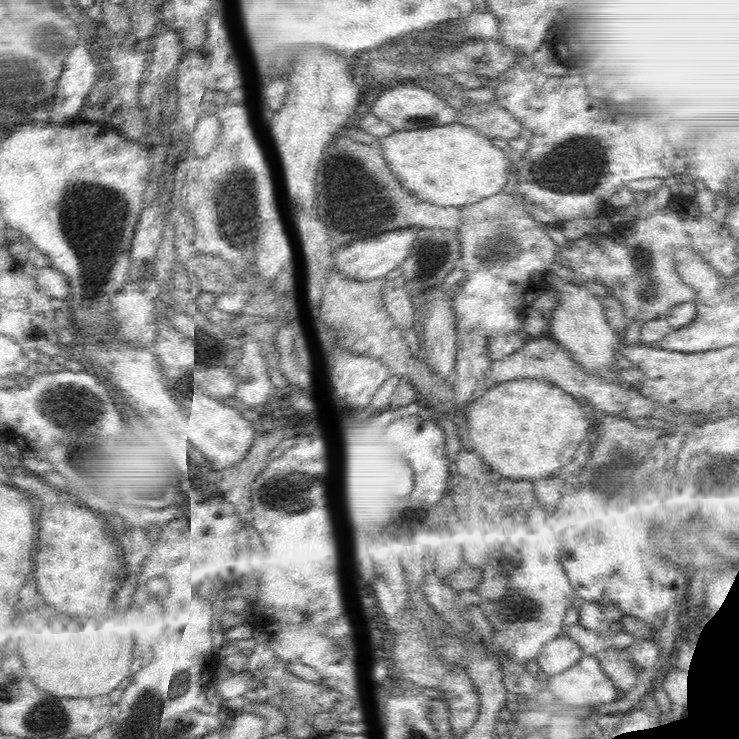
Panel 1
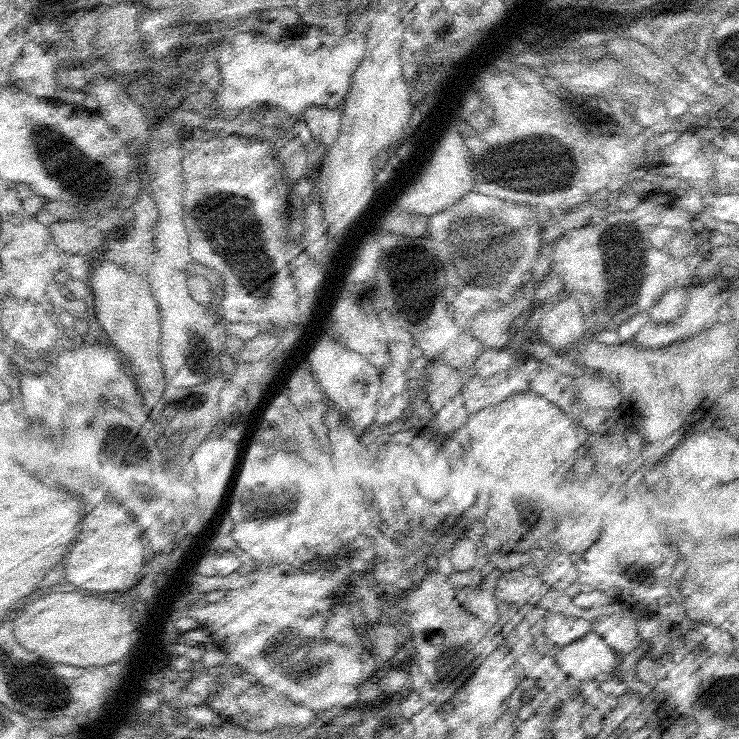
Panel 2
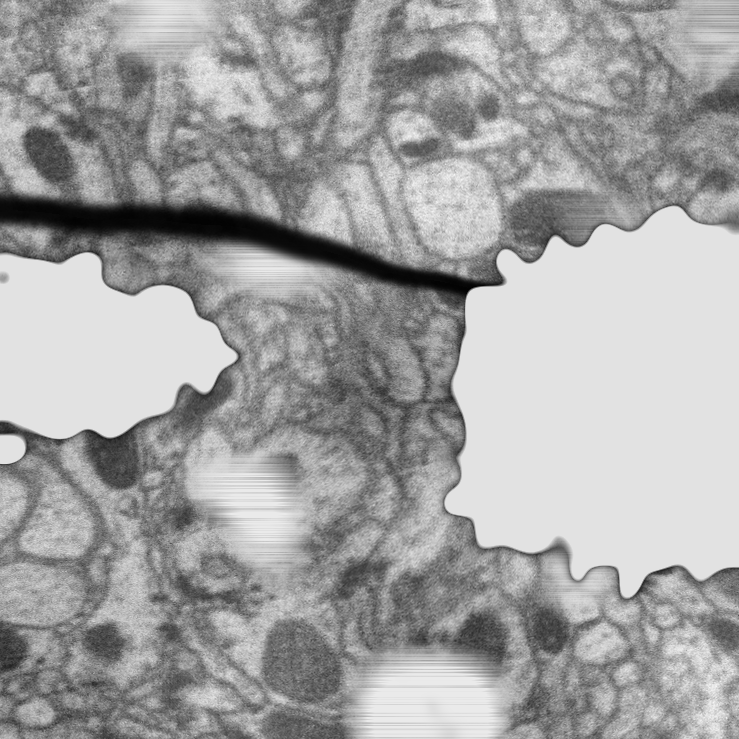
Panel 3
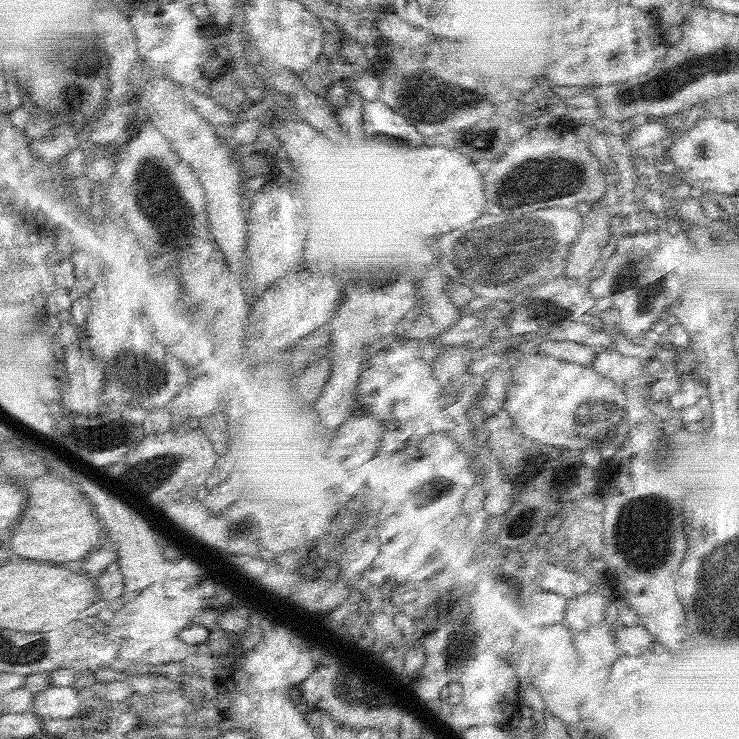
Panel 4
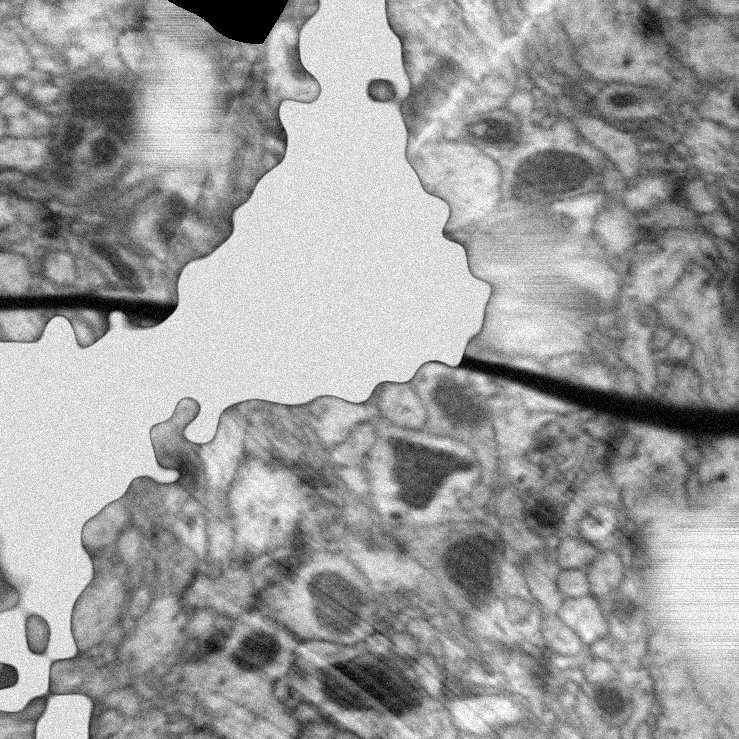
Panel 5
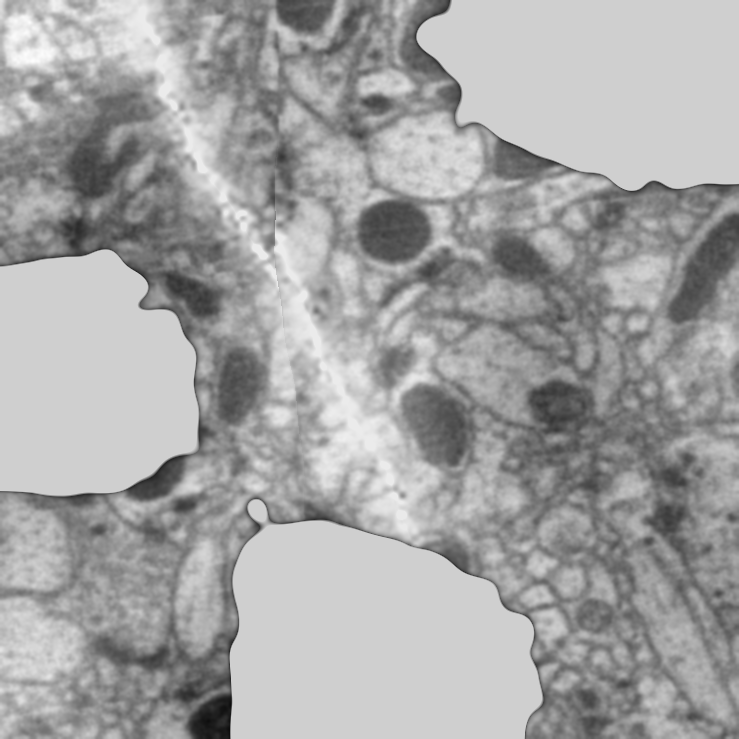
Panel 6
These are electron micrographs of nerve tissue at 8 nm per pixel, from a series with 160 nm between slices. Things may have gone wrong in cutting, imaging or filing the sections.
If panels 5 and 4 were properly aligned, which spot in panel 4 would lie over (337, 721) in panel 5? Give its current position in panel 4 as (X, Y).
(350, 727)

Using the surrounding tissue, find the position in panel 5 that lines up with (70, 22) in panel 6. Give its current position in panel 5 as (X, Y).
(47, 29)

